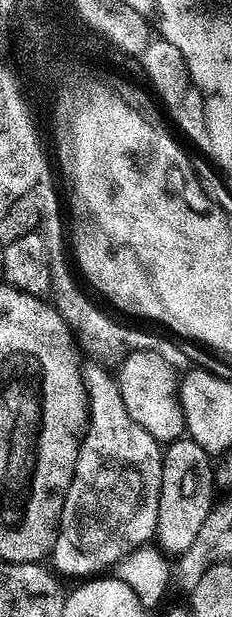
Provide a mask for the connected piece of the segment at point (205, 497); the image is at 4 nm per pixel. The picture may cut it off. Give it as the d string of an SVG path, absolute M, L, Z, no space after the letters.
M190 438L172 440L163 448L163 473L161 474L161 502L158 510L158 526L155 540L164 553L182 554L193 546L205 518L216 503L215 469L212 457Z

